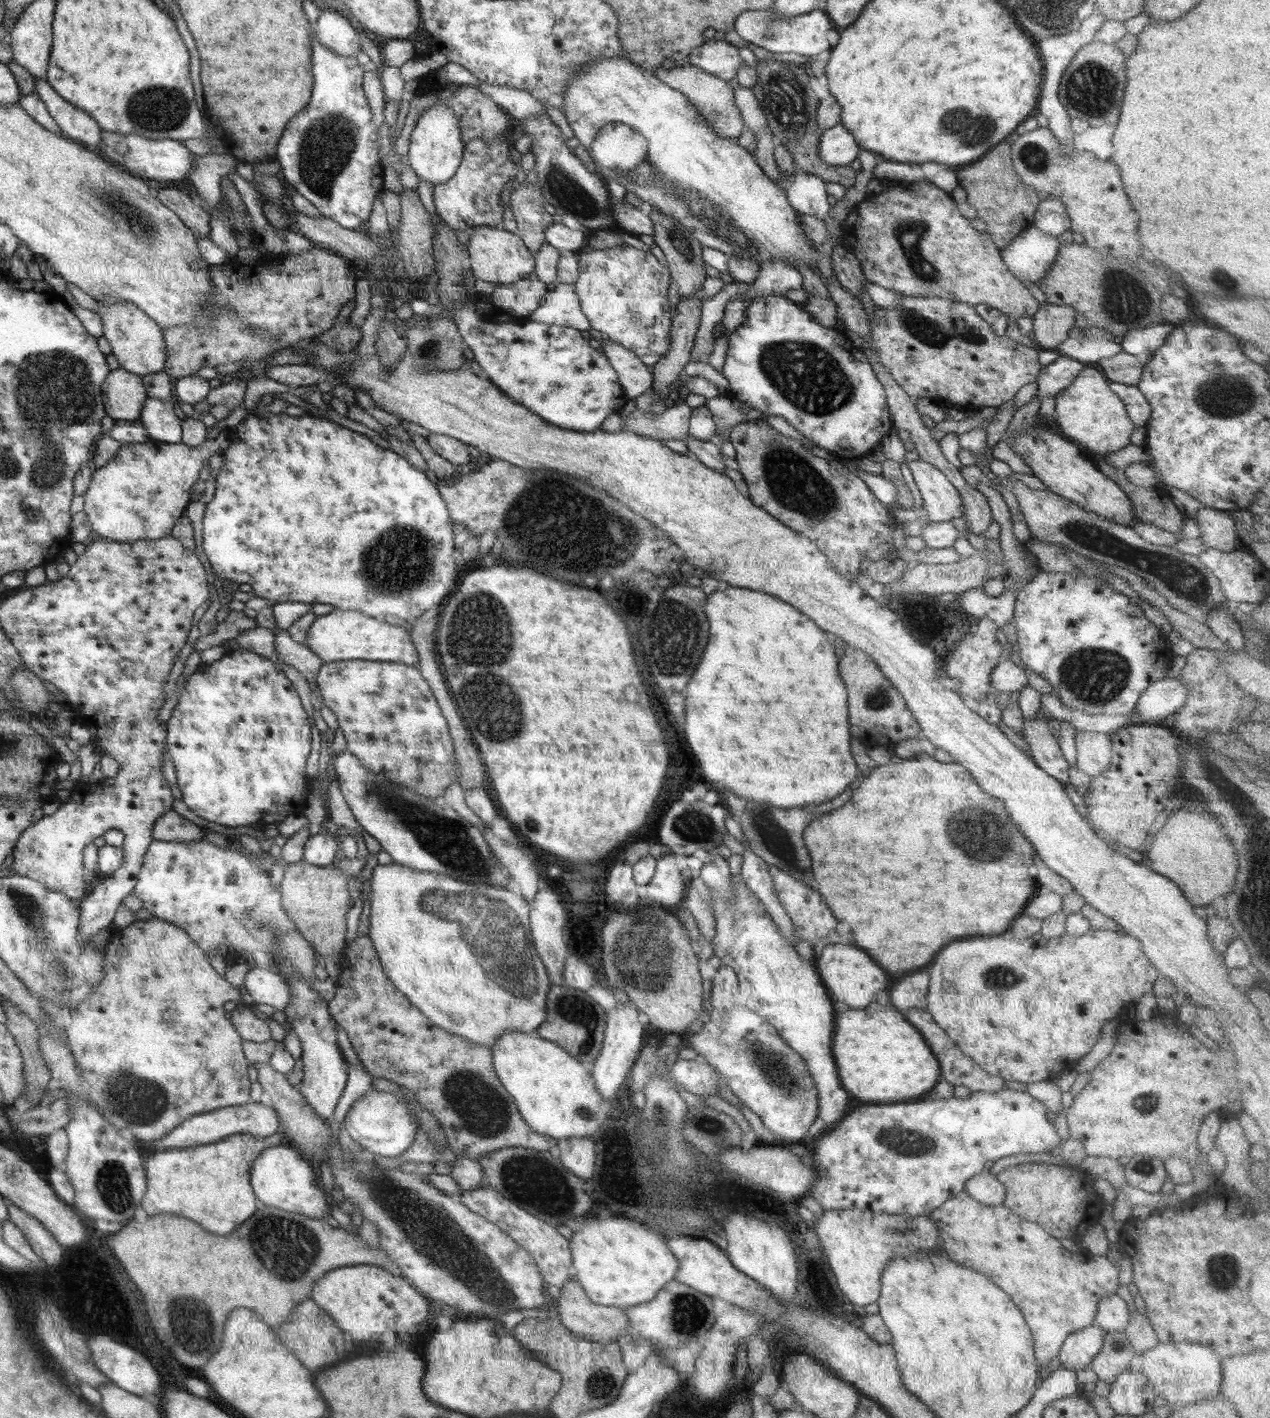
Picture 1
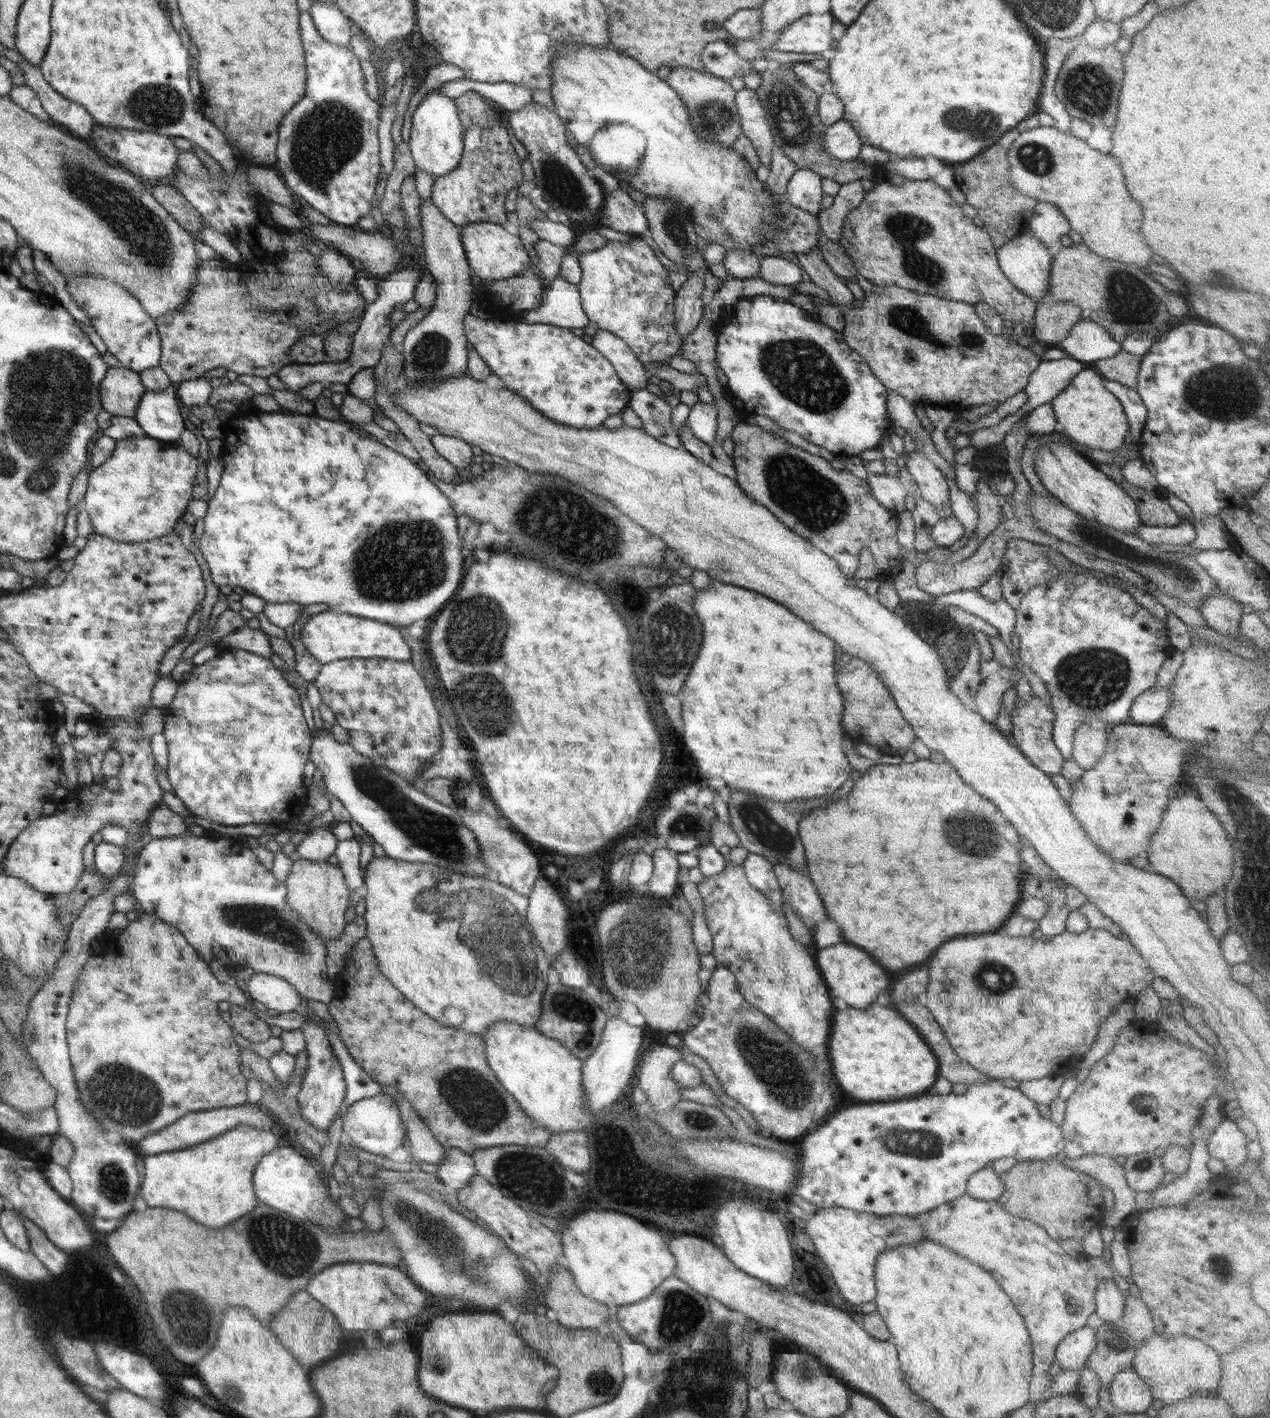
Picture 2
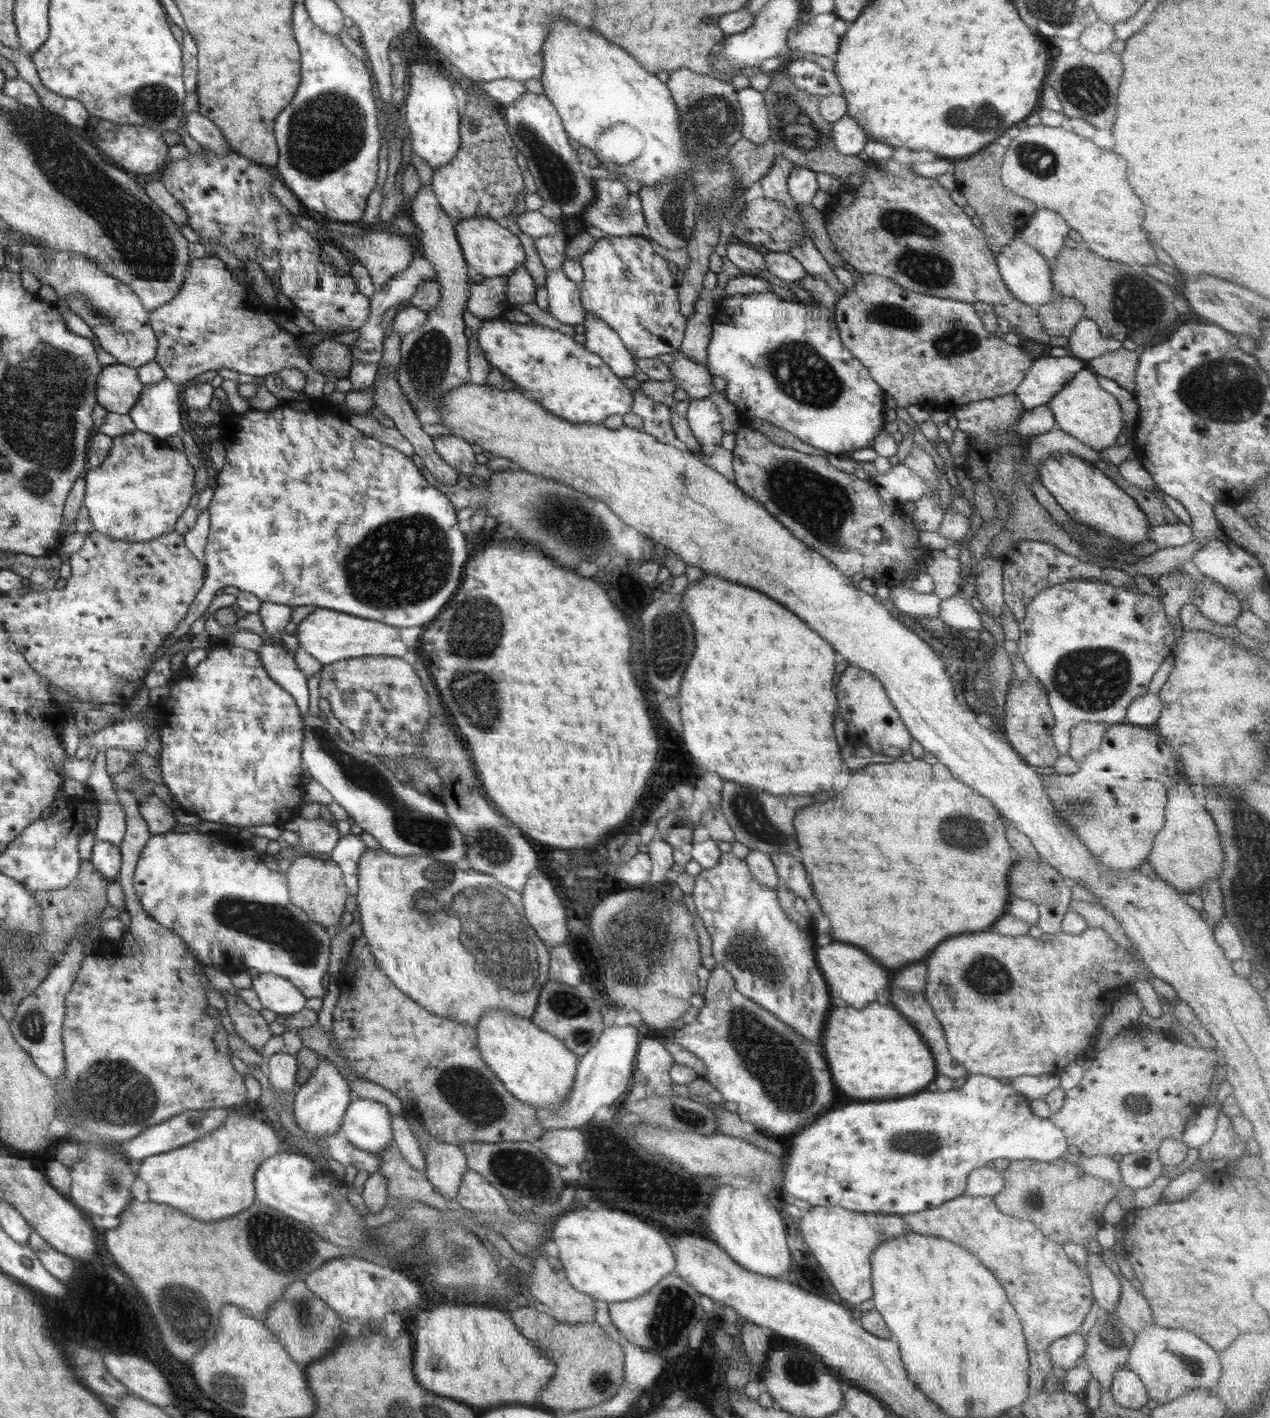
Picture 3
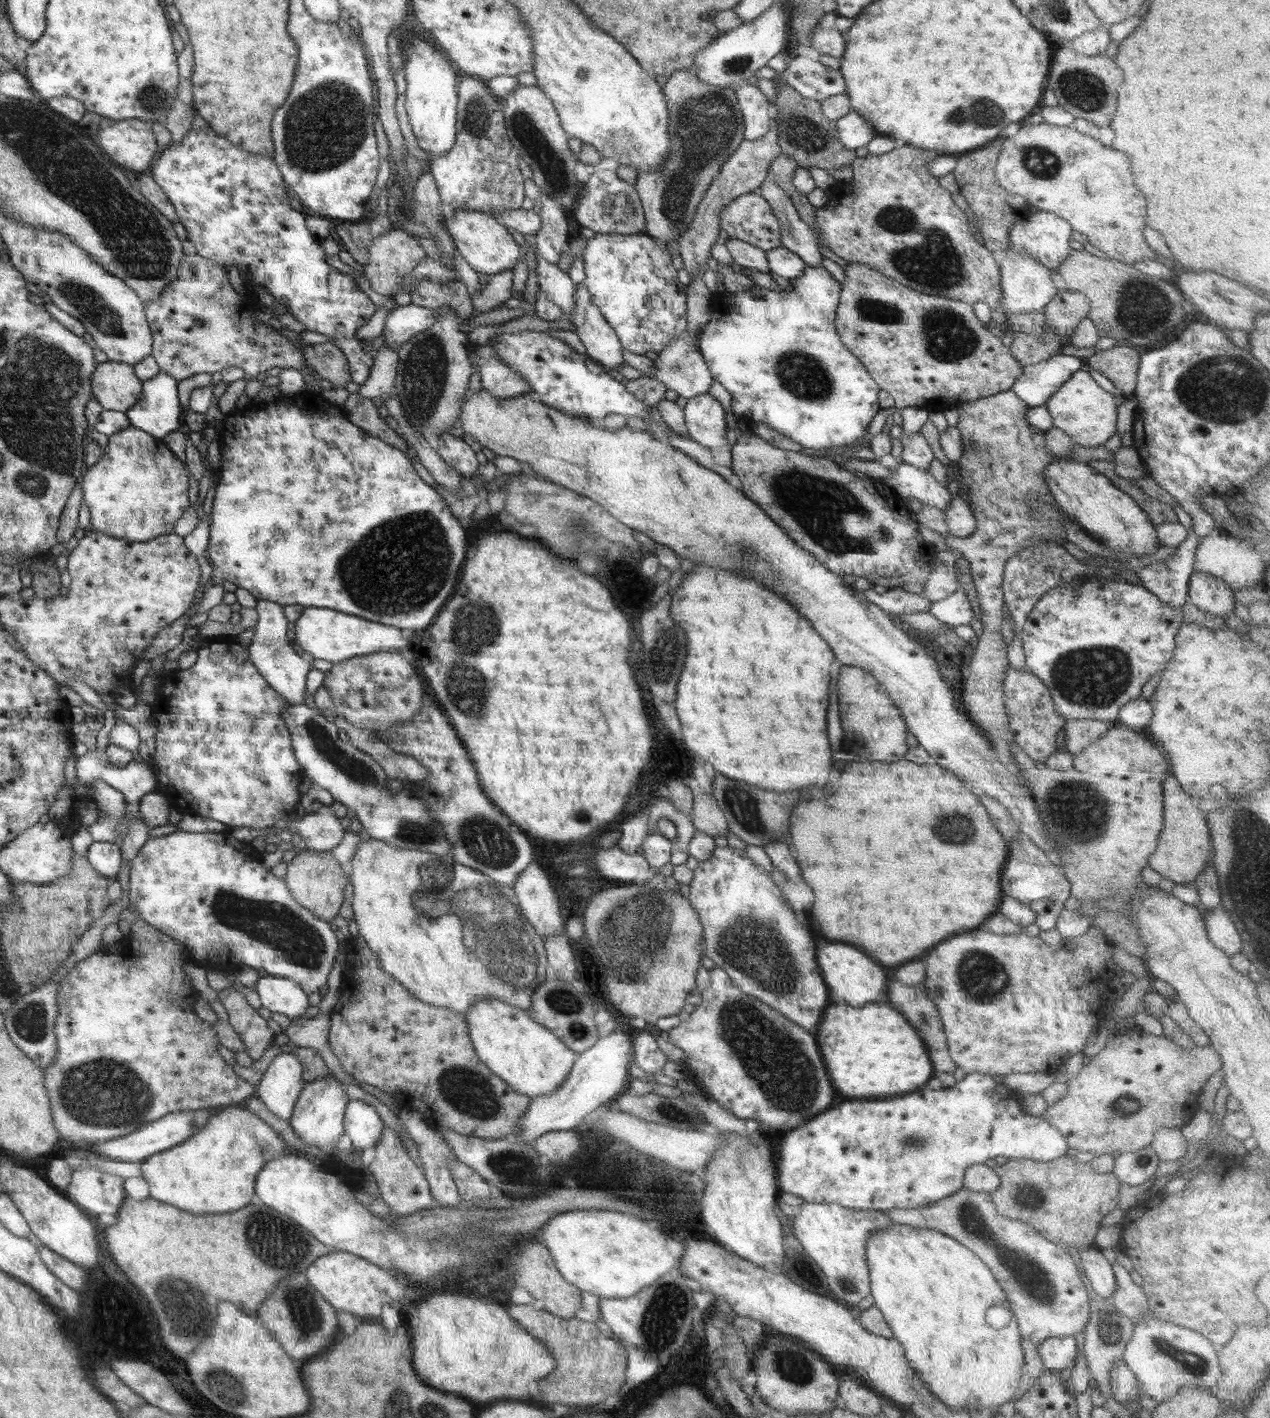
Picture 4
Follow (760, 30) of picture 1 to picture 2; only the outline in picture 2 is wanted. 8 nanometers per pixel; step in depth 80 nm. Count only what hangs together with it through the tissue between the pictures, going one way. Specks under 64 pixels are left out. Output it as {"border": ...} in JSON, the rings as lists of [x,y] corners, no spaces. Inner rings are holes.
{"border":[[[744,8],[723,23],[723,29],[728,32],[731,40],[758,40],[762,36],[762,13],[760,10]],[[830,13],[808,14],[785,26],[772,50],[818,55],[835,48],[830,29],[836,20]]]}

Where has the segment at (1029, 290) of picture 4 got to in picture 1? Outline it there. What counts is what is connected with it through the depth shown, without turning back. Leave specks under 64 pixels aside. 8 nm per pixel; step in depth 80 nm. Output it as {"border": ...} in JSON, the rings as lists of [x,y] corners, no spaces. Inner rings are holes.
{"border":[[[1028,227],[1001,250],[1002,262],[1024,284],[1042,280],[1058,256],[1064,242],[1044,234],[1039,228]]]}

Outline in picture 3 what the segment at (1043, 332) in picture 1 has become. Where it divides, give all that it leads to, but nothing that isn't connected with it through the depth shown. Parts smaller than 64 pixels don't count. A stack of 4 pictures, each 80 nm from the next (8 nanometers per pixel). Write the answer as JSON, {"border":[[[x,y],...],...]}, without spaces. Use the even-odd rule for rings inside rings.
{"border":[[[1055,292],[1051,299],[1037,309],[1037,315],[1050,336],[1070,336],[1077,322],[1085,318],[1085,306],[1080,300]]]}

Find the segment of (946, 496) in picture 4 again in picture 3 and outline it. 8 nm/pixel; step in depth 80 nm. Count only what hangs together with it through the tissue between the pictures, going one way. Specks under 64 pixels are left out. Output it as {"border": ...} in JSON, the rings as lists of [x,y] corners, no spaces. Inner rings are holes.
{"border":[[[899,463],[886,474],[868,479],[879,488],[879,494],[883,500],[890,503],[910,504],[924,497],[939,500],[938,494],[932,494],[926,482],[904,464]]]}

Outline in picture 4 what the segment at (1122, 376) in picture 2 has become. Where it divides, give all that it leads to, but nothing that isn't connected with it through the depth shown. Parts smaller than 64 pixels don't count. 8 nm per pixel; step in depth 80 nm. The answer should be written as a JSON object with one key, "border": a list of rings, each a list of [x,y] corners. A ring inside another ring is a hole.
{"border":[[[1124,343],[1106,350],[1098,350],[1086,358],[1086,365],[1105,374],[1125,396],[1132,395],[1137,387],[1141,349]]]}

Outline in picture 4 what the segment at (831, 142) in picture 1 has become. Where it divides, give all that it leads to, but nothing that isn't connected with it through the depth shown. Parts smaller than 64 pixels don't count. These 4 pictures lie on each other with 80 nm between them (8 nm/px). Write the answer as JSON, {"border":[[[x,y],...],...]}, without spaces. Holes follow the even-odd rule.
{"border":[[[850,112],[846,116],[835,121],[839,139],[842,144],[850,150],[856,150],[866,146],[877,132],[866,120],[858,115],[858,112]]]}

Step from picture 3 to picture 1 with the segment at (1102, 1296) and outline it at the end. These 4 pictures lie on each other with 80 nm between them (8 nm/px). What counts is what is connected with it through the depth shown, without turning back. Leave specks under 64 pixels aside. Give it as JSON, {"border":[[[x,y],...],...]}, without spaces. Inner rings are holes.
{"border":[[[1117,1293],[1102,1297],[1098,1302],[1095,1321],[1108,1334],[1124,1334],[1128,1326],[1128,1305]]]}

